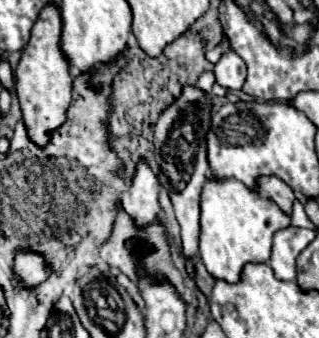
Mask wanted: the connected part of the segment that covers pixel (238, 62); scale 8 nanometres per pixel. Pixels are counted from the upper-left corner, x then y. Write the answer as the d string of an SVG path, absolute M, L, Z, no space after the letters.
M223 54L213 68L215 82L225 90L239 90L245 82L245 62L235 54Z

